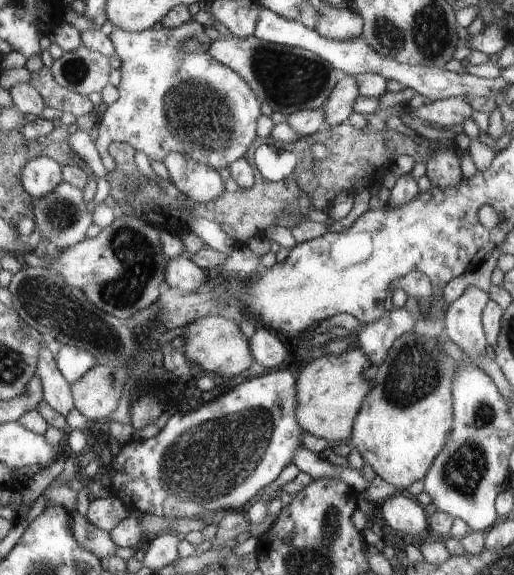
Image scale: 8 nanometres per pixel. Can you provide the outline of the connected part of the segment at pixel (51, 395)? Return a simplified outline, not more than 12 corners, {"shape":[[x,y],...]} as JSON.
{"shape":[[47,346],[38,347],[44,400],[66,417],[74,408],[70,383]]}

